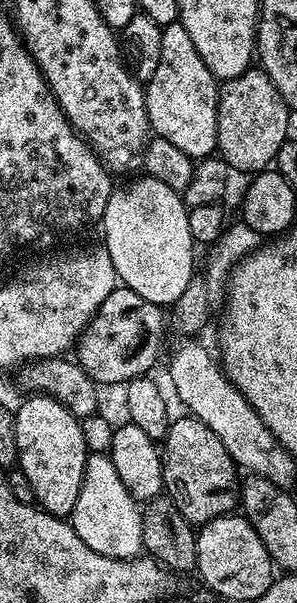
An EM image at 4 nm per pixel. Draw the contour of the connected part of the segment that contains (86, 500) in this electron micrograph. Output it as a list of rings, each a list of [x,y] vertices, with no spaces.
[[[88,453],[81,492],[77,492],[77,504],[69,516],[72,528],[85,540],[93,552],[110,558],[138,558],[143,549],[143,511],[140,503],[121,484],[117,468],[113,468],[110,453]]]

